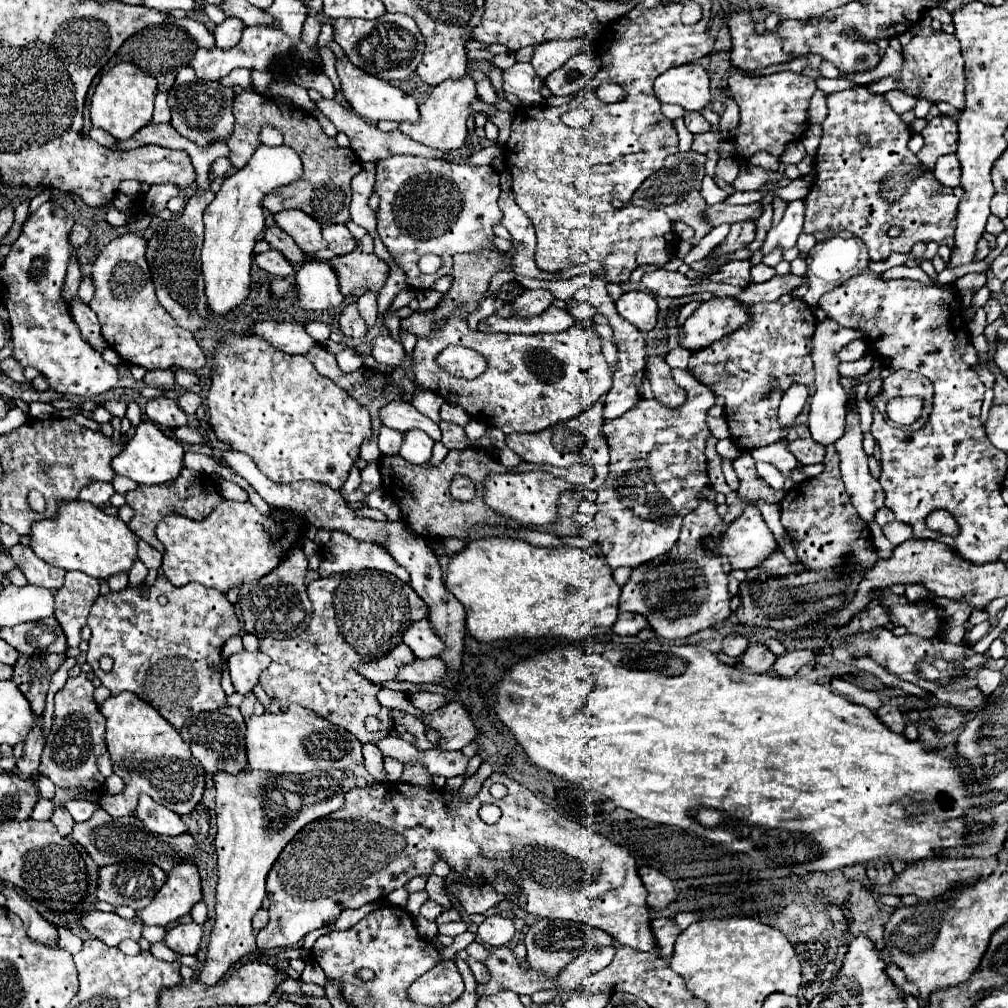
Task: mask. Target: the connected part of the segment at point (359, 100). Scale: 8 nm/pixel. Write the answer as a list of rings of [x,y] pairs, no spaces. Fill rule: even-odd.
[[[346,56],[336,58],[336,72],[340,78],[340,88],[342,88],[342,96],[350,102],[350,106],[368,120],[394,120],[394,122],[416,122],[416,118],[420,118],[418,114],[418,104],[410,94],[404,94],[400,88],[392,86],[390,82],[384,82],[372,74],[366,74],[364,70],[360,70],[358,66],[354,66]]]

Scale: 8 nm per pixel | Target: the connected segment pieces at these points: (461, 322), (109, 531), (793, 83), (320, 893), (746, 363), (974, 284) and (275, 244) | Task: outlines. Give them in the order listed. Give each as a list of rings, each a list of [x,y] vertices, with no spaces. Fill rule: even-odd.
[[[450,316],[436,324],[428,336],[418,336],[418,342],[414,346],[414,374],[422,386],[436,392],[446,402],[462,406],[474,420],[492,428],[500,428],[504,434],[540,432],[548,426],[554,426],[556,422],[570,420],[612,388],[612,372],[608,362],[604,360],[600,336],[594,330],[574,326],[560,334],[486,334],[472,330],[466,318],[460,316]],[[451,344],[466,346],[482,354],[486,358],[486,370],[472,380],[450,376],[444,368],[438,366],[436,357]]]
[[[82,500],[60,502],[58,516],[32,522],[30,548],[36,556],[56,568],[80,570],[98,580],[106,580],[112,574],[130,570],[138,559],[137,538],[128,528],[128,524],[124,524],[116,516],[104,514],[94,504]]]
[[[734,72],[728,78],[730,96],[740,106],[740,124],[734,132],[736,154],[742,160],[750,160],[756,152],[766,150],[772,156],[780,156],[786,144],[802,138],[808,122],[808,104],[816,92],[814,78],[806,78],[796,72],[778,72],[770,76],[752,78],[744,72]]]
[[[496,772],[484,780],[482,790],[470,802],[462,802],[458,790],[428,792],[404,782],[376,782],[364,788],[352,788],[346,794],[340,810],[310,822],[304,826],[300,836],[296,834],[268,872],[266,892],[270,900],[270,920],[258,932],[258,948],[264,952],[298,944],[308,932],[334,922],[342,910],[360,908],[368,902],[386,898],[392,890],[402,888],[414,876],[428,876],[438,856],[442,856],[452,870],[470,880],[492,882],[496,890],[510,894],[512,902],[530,914],[552,920],[584,922],[604,930],[618,944],[656,954],[658,944],[652,934],[652,918],[646,904],[648,892],[638,876],[638,866],[632,854],[608,838],[580,826],[578,822],[560,816],[528,788]],[[494,782],[508,788],[508,794],[500,800],[490,794],[490,786]],[[490,802],[496,802],[496,806],[502,810],[500,820],[492,826],[484,824],[478,816],[480,806]]]
[[[794,298],[790,300],[788,304],[782,304],[782,302],[764,302],[764,304],[756,304],[752,306],[750,310],[750,316],[752,316],[752,324],[746,324],[746,326],[740,326],[738,330],[734,330],[732,334],[726,334],[720,342],[714,342],[712,346],[692,354],[690,358],[690,364],[688,368],[692,370],[692,374],[702,382],[716,382],[712,384],[712,392],[716,396],[722,396],[726,400],[724,404],[724,412],[726,412],[726,418],[728,418],[728,424],[730,424],[730,432],[732,432],[732,440],[744,448],[744,452],[750,452],[754,448],[760,448],[760,446],[768,446],[768,444],[774,444],[774,442],[780,442],[780,438],[784,440],[796,440],[796,438],[808,438],[810,432],[808,432],[808,426],[802,422],[796,422],[792,426],[786,426],[782,428],[780,422],[778,422],[778,406],[780,406],[780,400],[784,396],[784,392],[792,386],[792,384],[804,384],[804,386],[812,386],[812,380],[814,380],[814,374],[812,374],[812,368],[814,368],[814,362],[810,358],[810,338],[816,330],[816,316],[814,316],[814,310],[800,298]]]
[[[972,272],[972,274],[966,274],[964,278],[956,280],[956,288],[958,290],[964,290],[964,288],[982,288],[986,284],[986,272]]]
[[[278,226],[266,228],[266,230],[264,230],[264,240],[270,244],[270,248],[276,248],[278,252],[282,252],[284,258],[286,258],[292,266],[304,262],[304,254],[298,250],[296,242],[294,242],[288,234],[284,234],[284,230],[280,230]]]

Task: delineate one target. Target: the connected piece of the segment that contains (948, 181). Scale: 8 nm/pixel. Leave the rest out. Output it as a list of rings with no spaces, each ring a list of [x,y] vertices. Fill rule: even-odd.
[[[954,154],[940,156],[934,168],[934,176],[944,184],[944,186],[960,186],[960,162]]]

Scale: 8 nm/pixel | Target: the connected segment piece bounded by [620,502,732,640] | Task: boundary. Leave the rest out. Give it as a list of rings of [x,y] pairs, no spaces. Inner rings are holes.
[[[700,502],[700,506],[684,518],[676,546],[670,552],[656,556],[632,570],[630,580],[622,586],[620,610],[642,614],[650,628],[666,640],[686,638],[726,620],[732,614],[728,578],[722,572],[720,556],[704,552],[702,548],[704,540],[710,538],[716,542],[716,538],[720,540],[722,532],[724,524],[716,514],[716,504]]]

